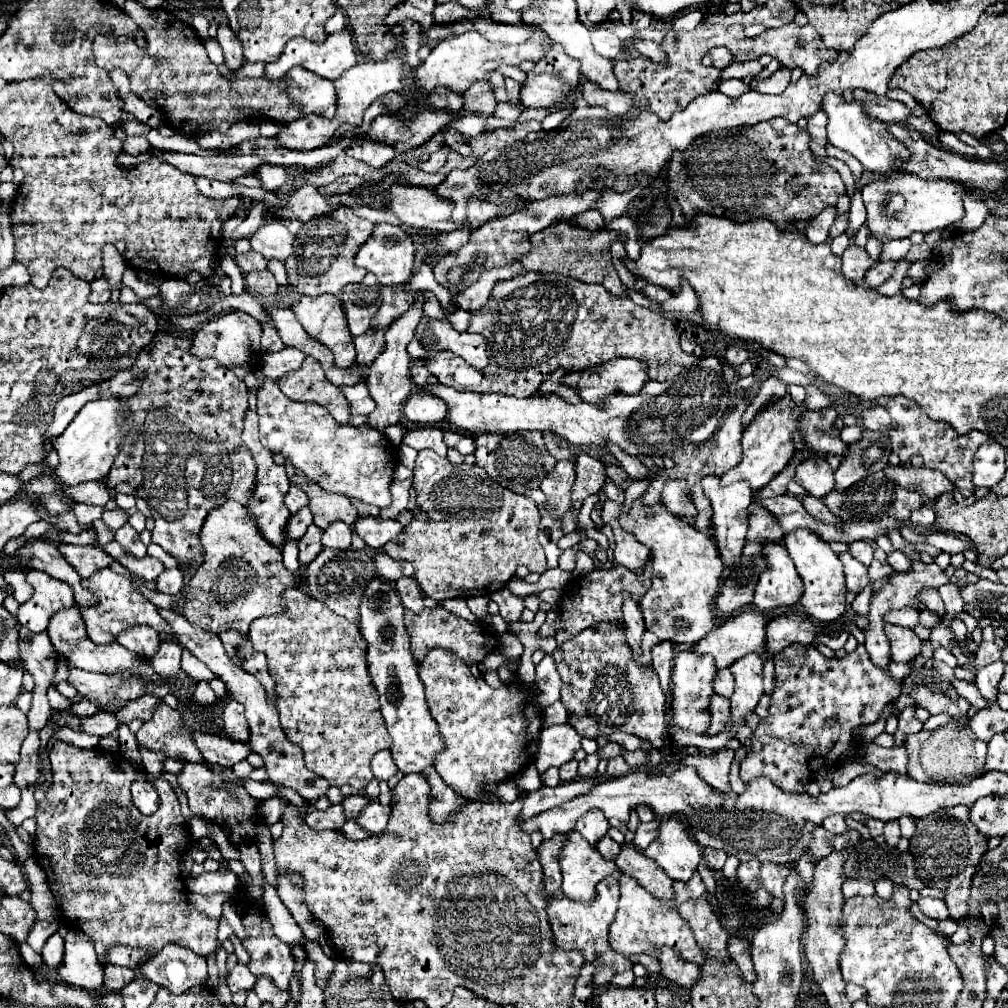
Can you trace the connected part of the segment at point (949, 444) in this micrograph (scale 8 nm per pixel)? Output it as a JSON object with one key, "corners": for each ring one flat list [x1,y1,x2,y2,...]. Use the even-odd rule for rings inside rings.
{"corners":[[888,398,884,406,870,408,862,416,862,426,868,430,884,430,890,434,892,440,892,450,900,456,900,462,908,462,912,456,922,456,926,468,936,468,940,470,956,488,960,488,960,494,964,498,974,494,974,484,972,484,972,460,976,450,986,440,990,440,987,434,982,434,978,430,960,436,954,432,954,428,946,422,930,420,918,404,914,404,908,398]]}

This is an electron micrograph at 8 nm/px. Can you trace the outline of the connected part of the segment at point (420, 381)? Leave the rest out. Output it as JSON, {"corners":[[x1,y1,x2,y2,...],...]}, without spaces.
{"corners":[[412,366,410,376,412,376,412,382,414,382,418,388,424,388,426,384,438,384,438,380,428,372,426,366]]}

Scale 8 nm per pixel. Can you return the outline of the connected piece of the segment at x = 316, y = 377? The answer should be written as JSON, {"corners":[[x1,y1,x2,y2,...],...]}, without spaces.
{"corners":[[306,356,302,368,298,372,290,372,282,378,278,378,280,390,292,398,292,400,306,400,316,402,334,416,336,422,346,424,350,420,346,398,342,396,342,390,334,384,330,384,322,372,322,366,312,356]]}

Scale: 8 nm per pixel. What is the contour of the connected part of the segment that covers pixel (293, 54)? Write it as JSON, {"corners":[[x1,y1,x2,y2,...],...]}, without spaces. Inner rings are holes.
{"corners":[[342,30,342,32,336,32,336,34,330,34,322,44,310,44,308,40,302,40,302,38,294,38,286,44,282,56,278,62,272,62,272,64,266,64,266,78,268,80,280,80,288,74,290,68,294,66,302,66,326,80,336,80,340,78,346,70,350,70,354,64,358,62,356,58,356,40,354,40,354,34,350,34,348,30]]}

